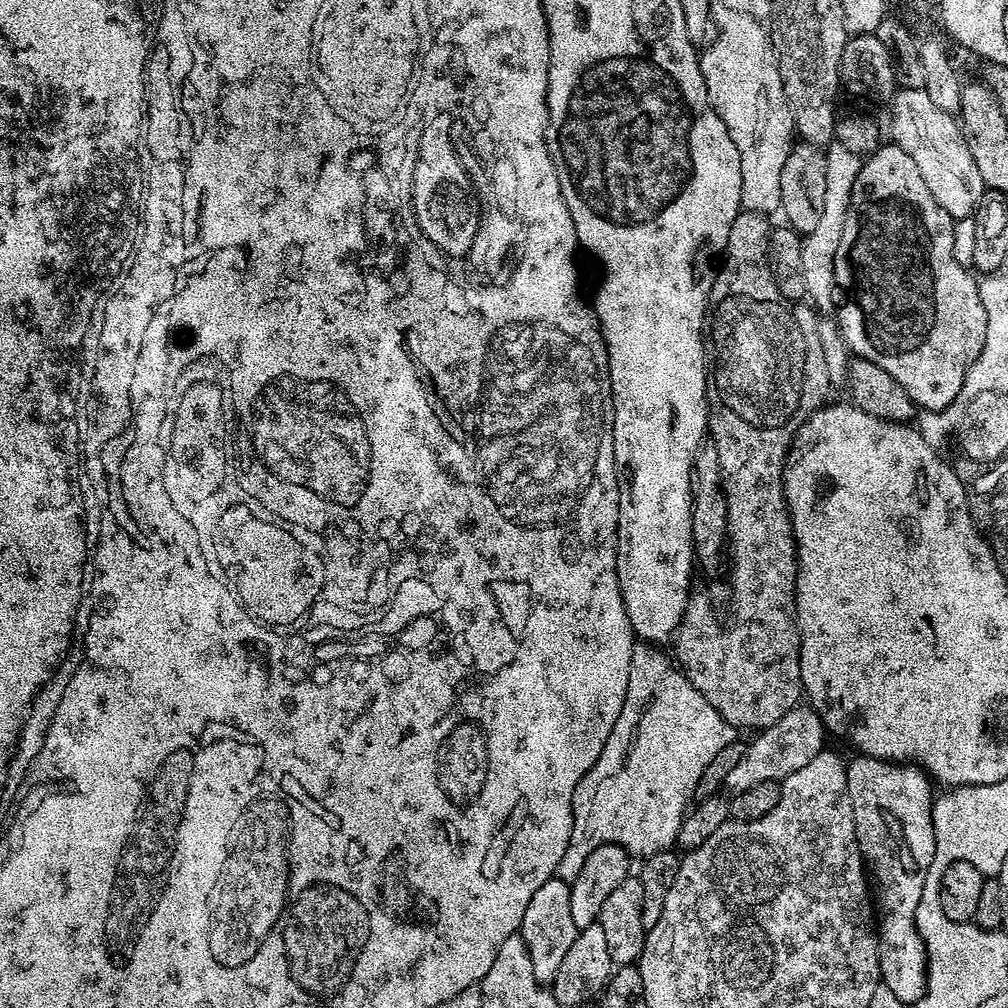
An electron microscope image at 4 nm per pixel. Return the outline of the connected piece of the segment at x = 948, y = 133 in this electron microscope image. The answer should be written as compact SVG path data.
M900 88L892 97L890 107L892 107L891 143L897 144L899 148L906 150L906 154L910 154L910 158L914 158L918 171L922 173L922 182L926 182L930 194L934 194L934 202L938 202L938 206L942 206L942 210L946 210L946 214L950 214L953 221L972 216L986 189L982 182L982 174L978 174L978 165L970 155L970 146L966 146L966 138L962 134L957 117L934 106L934 102L930 102L930 94L926 94L923 88Z

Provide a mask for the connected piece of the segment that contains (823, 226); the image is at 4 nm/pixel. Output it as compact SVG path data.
M833 143L825 151L824 157L826 158L826 202L822 206L822 218L818 221L818 227L810 230L803 237L802 278L806 281L807 299L821 313L828 314L831 313L828 311L832 308L832 292L837 291L836 279L834 278L834 258L838 254L842 226L846 222L850 194L854 186L854 178L858 178L862 156L859 152L851 152L840 144Z

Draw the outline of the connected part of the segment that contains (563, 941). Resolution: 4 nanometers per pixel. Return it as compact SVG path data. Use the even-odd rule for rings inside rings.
M559 878L542 882L534 898L530 898L526 914L522 914L518 934L526 942L526 950L530 954L530 966L534 966L534 978L538 978L538 982L545 986L551 985L554 974L558 974L558 966L566 955L566 950L570 950L578 931L570 911L571 889L569 881Z

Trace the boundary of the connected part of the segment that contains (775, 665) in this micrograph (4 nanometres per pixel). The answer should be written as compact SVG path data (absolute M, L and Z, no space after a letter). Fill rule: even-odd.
M741 210L739 214L734 218L734 222L730 226L730 238L726 242L722 253L722 261L724 265L718 268L712 281L712 293L708 295L707 307L710 309L710 327L707 329L706 336L710 341L710 359L706 364L706 371L708 374L708 432L710 433L710 443L718 450L718 462L722 462L722 482L724 483L724 493L726 494L726 506L728 507L728 539L726 541L726 552L730 557L730 564L732 560L732 617L729 620L720 620L720 616L716 613L716 608L707 600L704 596L696 596L696 594L689 595L688 605L684 611L684 617L682 622L676 627L676 634L674 637L674 645L676 644L676 656L674 655L675 663L678 665L681 672L683 672L685 678L691 682L703 698L706 698L710 705L714 706L718 714L726 720L726 722L733 725L737 730L743 730L743 728L752 728L751 730L763 730L774 726L774 722L778 722L778 718L782 718L782 714L786 714L790 709L797 707L802 700L802 689L804 683L802 682L802 666L800 665L800 631L796 625L796 538L792 534L792 519L788 513L788 503L784 497L784 460L788 457L788 448L792 444L792 439L796 436L796 432L807 420L809 420L815 412L829 399L828 391L830 391L830 385L828 383L828 375L826 374L826 357L822 354L822 341L818 338L818 316L815 311L807 303L796 302L782 298L782 294L778 290L776 285L776 277L770 267L770 261L768 259L768 238L770 235L770 223L768 224L769 217L763 212L750 212L747 210Z

